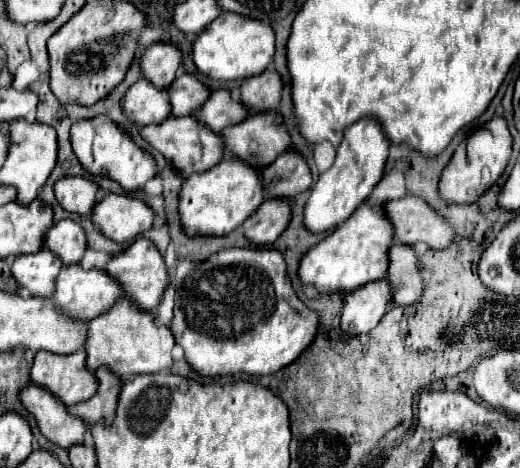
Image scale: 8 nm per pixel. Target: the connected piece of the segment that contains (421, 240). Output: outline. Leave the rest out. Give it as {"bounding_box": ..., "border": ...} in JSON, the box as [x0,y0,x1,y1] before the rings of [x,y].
{"bounding_box":[384,196,454,256],"border":[[[404,196],[400,200],[390,200],[384,204],[384,212],[388,214],[388,220],[394,226],[394,240],[400,244],[411,246],[417,256],[430,249],[442,250],[442,248],[450,246],[450,242],[454,242],[454,228],[444,218],[434,214],[422,198]]]}

